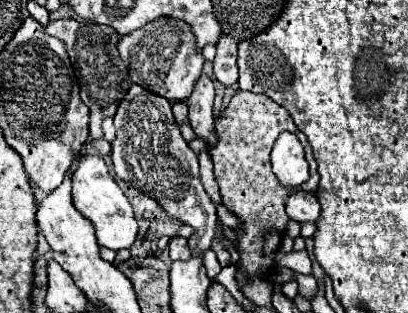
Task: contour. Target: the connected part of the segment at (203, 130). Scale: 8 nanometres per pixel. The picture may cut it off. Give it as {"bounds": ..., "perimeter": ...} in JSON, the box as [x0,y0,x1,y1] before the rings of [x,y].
{"bounds":[186,75,216,149],"perimeter":[[[202,75],[196,83],[194,93],[186,101],[186,105],[188,105],[188,123],[194,129],[196,137],[206,141],[208,149],[216,145],[212,101],[214,101],[214,85],[206,75]]]}

